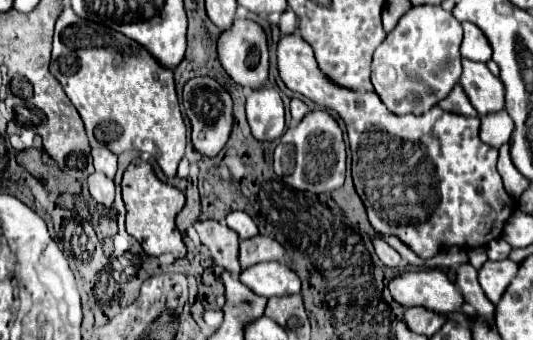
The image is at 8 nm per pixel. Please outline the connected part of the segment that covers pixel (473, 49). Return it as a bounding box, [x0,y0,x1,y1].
[461,21,491,61]

